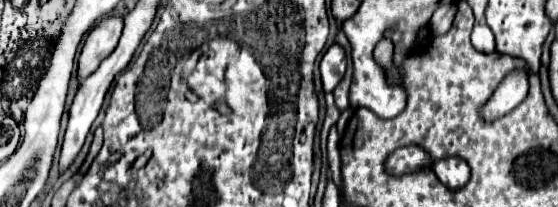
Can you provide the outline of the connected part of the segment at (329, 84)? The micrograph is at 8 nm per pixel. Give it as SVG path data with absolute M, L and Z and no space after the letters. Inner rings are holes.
M332 45L320 61L320 75L322 75L322 89L324 93L334 91L346 71L346 55L340 45Z

